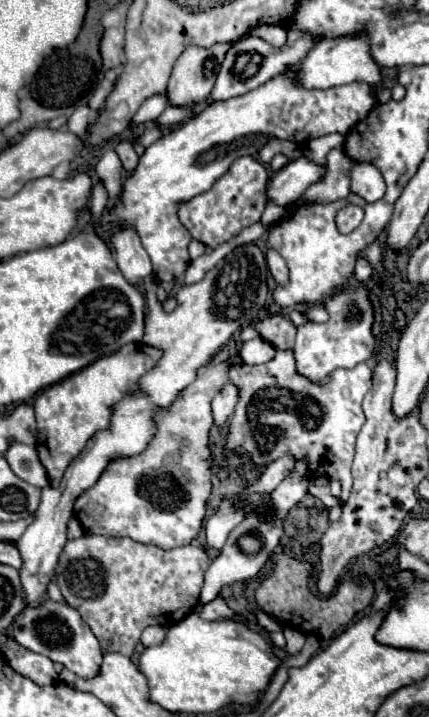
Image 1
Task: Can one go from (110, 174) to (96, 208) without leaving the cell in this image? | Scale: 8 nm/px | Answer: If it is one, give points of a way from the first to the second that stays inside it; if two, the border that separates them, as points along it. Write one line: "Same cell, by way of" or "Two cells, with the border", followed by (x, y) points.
Two cells, with the border (97, 179), (101, 179), (104, 182), (104, 189), (108, 192), (107, 207)

